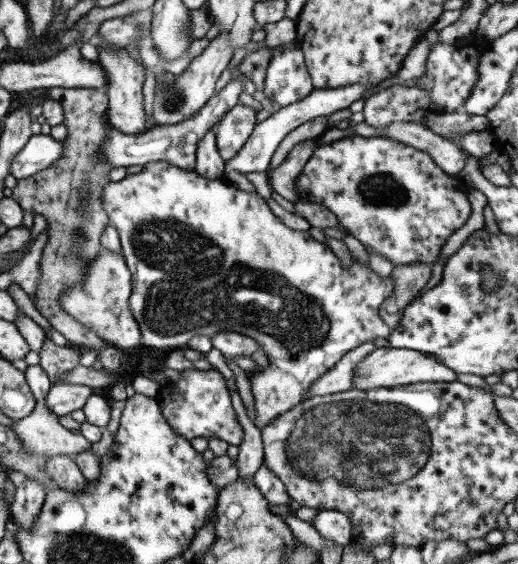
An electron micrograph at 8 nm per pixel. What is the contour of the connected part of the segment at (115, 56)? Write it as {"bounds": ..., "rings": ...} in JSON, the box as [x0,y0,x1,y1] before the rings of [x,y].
{"bounds":[97,46,145,134],"rings":[[[97,46],[98,60],[106,73],[108,84],[106,94],[108,95],[108,120],[113,129],[121,133],[138,134],[145,132],[145,110],[143,109],[143,82],[145,81],[144,65],[139,64],[125,48],[118,52],[111,48]]]}

